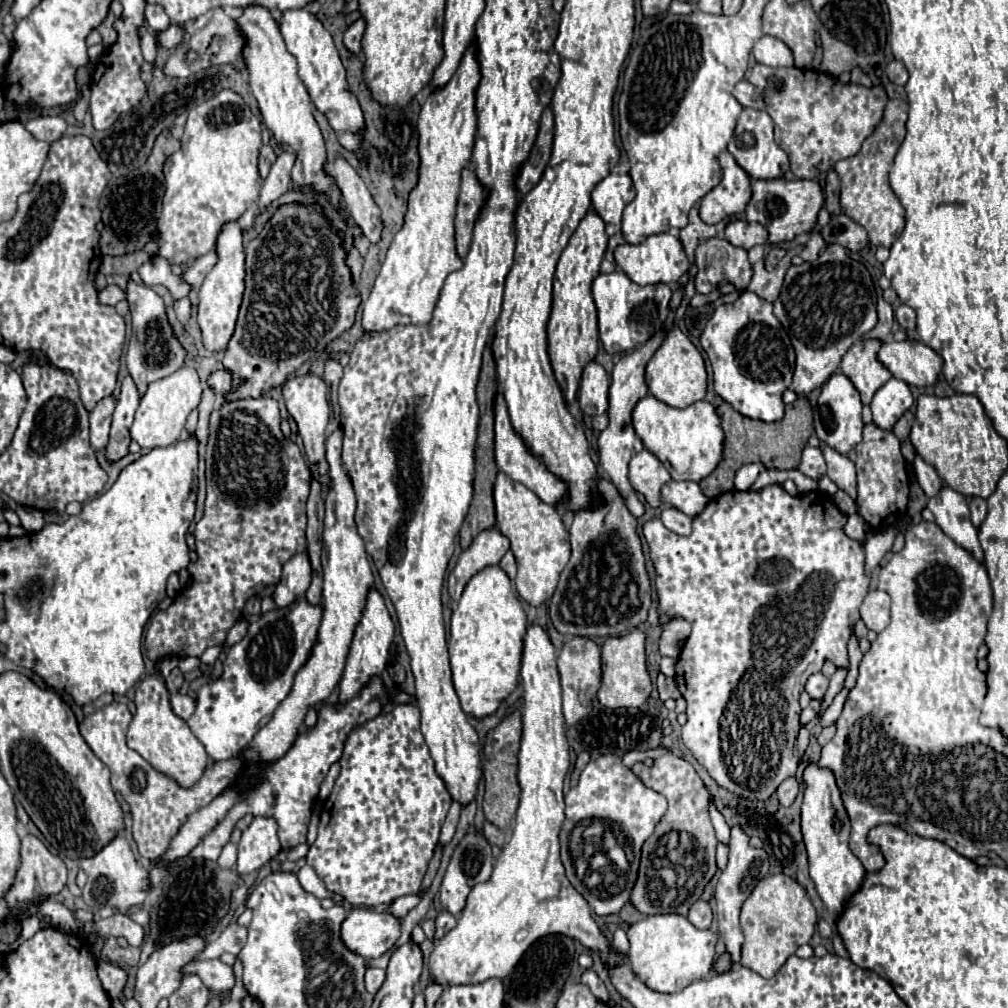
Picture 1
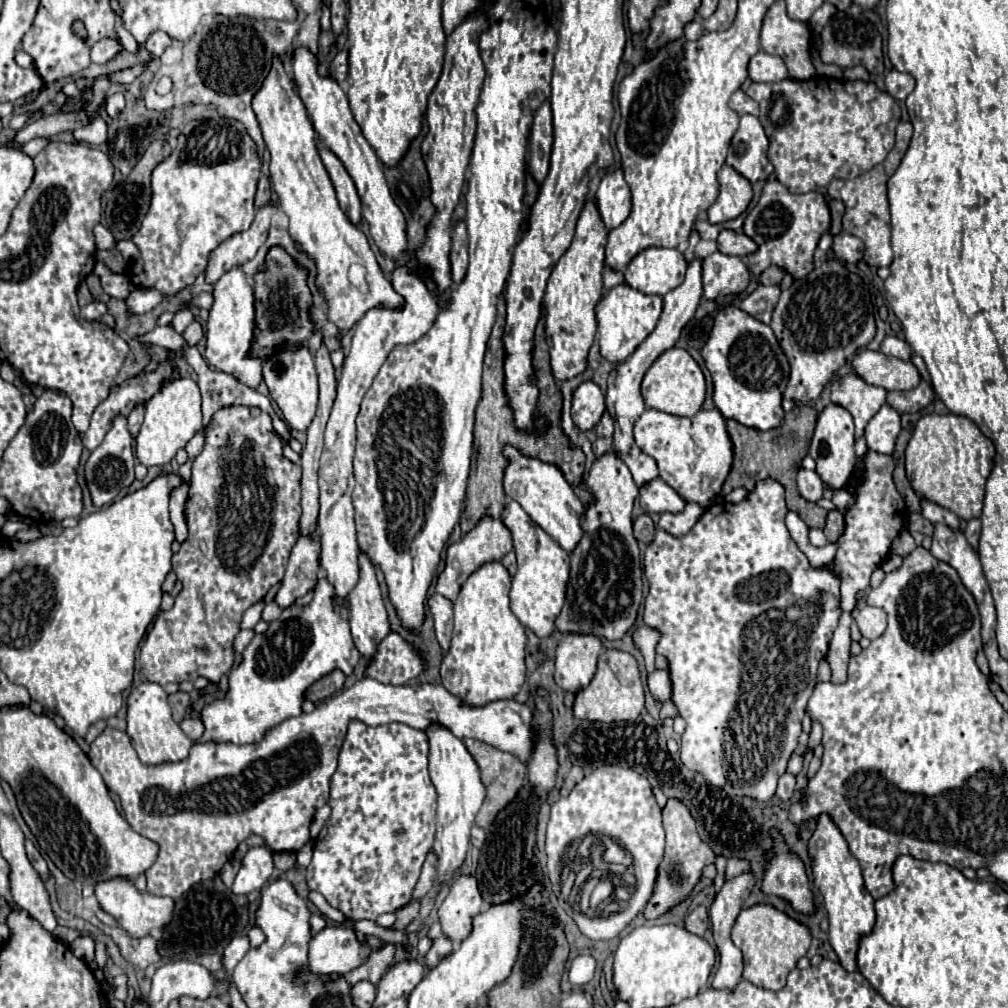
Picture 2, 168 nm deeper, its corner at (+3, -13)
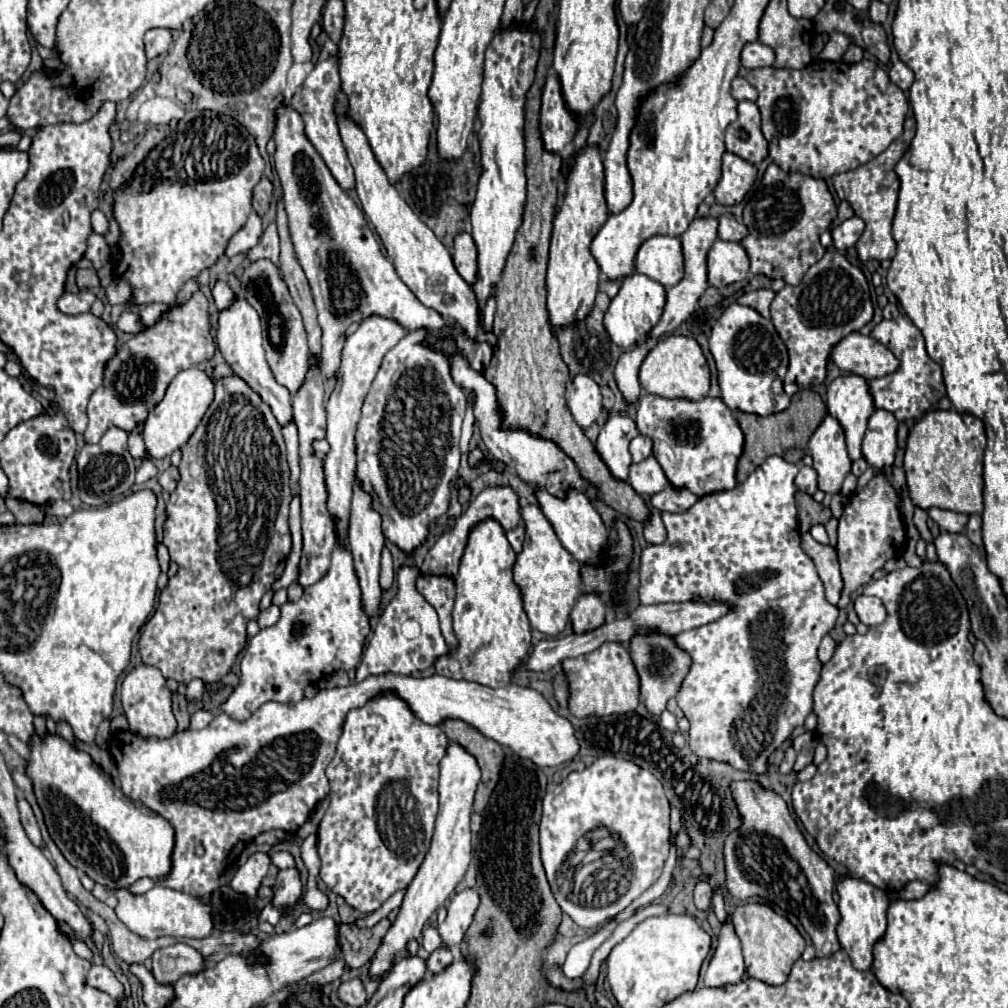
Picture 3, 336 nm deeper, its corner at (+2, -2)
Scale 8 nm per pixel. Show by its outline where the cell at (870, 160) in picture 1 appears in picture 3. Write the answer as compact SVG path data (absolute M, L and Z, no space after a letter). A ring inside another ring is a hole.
M907 117L903 135L897 141L893 141L887 147L887 151L883 151L879 157L871 159L869 163L859 165L853 171L839 173L833 177L833 187L837 196L840 200L849 201L855 215L865 221L865 231L861 233L861 237L857 241L857 253L859 253L861 261L867 261L867 259L883 261L883 259L893 259L893 255L895 255L895 241L891 235L891 221L895 215L897 193L899 193L899 179L895 175L895 163L907 151L913 135L915 135L915 119Z

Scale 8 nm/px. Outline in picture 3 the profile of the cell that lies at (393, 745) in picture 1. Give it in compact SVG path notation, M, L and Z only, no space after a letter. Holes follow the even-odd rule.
M383 691L377 697L369 699L363 707L349 711L341 739L337 743L337 753L327 767L327 779L331 783L331 803L319 823L317 847L321 857L319 877L333 893L341 895L351 907L359 909L361 913L377 911L395 891L405 889L423 863L423 857L431 843L439 803L439 761L443 759L447 745L449 739L441 731L441 727L423 723L393 691ZM385 785L387 789L391 787L387 803L381 799Z

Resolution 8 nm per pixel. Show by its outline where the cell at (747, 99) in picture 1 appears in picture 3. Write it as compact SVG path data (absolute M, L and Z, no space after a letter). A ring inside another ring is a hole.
M735 77L735 79L733 79L733 83L731 83L731 95L733 95L737 101L743 101L743 99L755 101L755 97L757 97L755 87L749 85L743 77Z

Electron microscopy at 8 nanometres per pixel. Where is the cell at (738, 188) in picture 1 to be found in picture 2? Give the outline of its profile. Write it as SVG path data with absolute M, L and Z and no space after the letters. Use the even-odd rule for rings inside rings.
M724 164L718 172L718 182L720 182L720 196L708 208L710 224L720 224L720 222L740 216L752 200L750 182L738 172L734 172L734 168Z

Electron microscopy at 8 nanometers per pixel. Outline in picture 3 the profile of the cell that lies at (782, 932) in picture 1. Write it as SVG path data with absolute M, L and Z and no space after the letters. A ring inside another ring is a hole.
M747 903L739 905L733 915L733 927L743 947L745 969L753 979L759 979L767 985L783 985L789 977L793 963L801 957L805 949L805 939L799 931L781 915L777 915L771 907L761 903Z

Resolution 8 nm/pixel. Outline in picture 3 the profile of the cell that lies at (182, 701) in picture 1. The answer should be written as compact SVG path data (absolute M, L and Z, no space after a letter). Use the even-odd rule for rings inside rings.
M199 709L197 713L191 715L191 729L205 729L213 721L213 715L205 709Z

